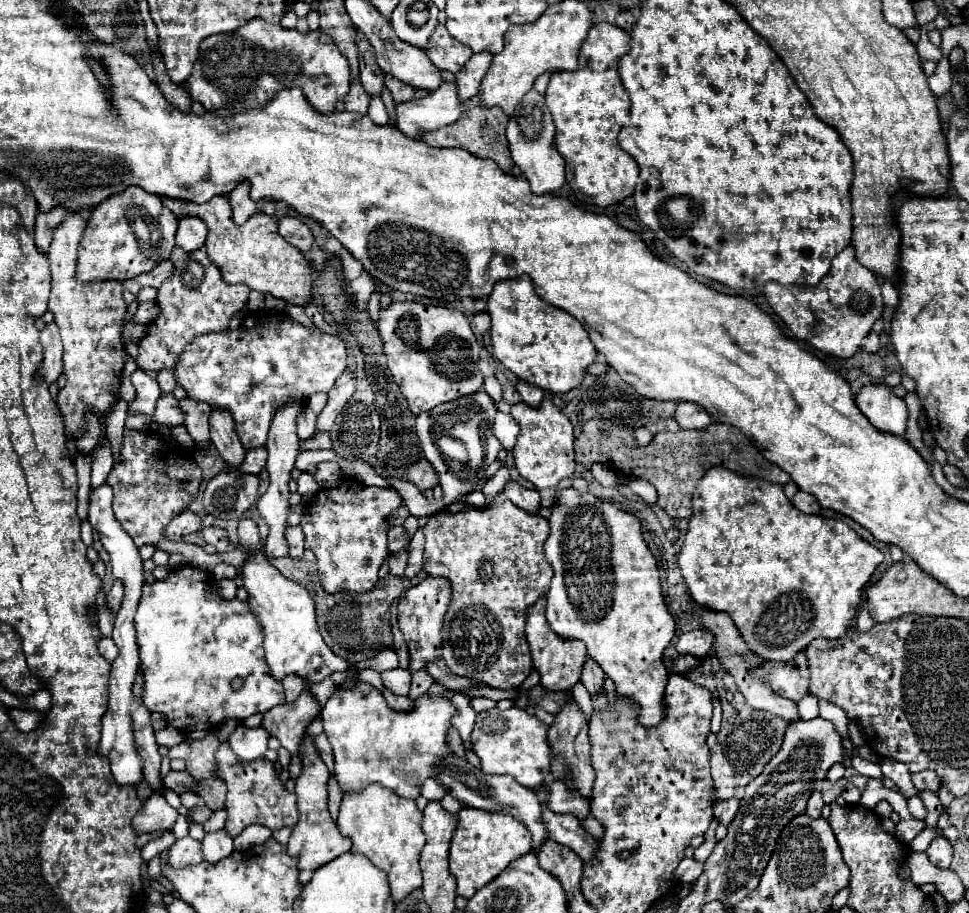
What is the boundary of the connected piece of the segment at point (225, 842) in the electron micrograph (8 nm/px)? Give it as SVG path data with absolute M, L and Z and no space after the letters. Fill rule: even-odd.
M225 831L207 833L203 839L203 859L207 863L219 863L221 859L229 857L233 853L233 839L225 835Z

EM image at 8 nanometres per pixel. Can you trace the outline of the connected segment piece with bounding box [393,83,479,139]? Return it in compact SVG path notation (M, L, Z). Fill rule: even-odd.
M441 83L439 89L431 91L425 99L395 105L393 125L407 137L419 139L421 133L435 131L457 121L463 111L475 105L479 105L477 97L469 103L459 103L455 83Z

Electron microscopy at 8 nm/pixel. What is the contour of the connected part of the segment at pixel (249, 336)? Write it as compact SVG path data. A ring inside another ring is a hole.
M253 311L243 321L257 321L253 331L217 331L195 337L179 355L175 363L175 381L181 385L189 399L205 401L211 407L225 409L235 421L235 433L245 449L263 447L267 441L267 431L273 415L291 399L305 401L313 393L329 391L337 381L337 375L347 367L347 347L339 337L327 335L317 327L307 329L297 319L289 315L273 315L267 311Z

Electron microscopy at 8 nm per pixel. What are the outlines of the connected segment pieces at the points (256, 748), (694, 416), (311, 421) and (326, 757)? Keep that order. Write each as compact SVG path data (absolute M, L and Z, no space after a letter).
M239 725L229 737L229 745L233 747L235 755L239 759L249 759L249 761L265 755L267 741L269 741L269 733L263 727L251 729L245 725Z
M677 403L675 421L681 429L705 429L709 423L713 423L711 415L695 403Z
M304 407L301 413L297 416L297 434L302 440L306 440L314 434L317 421L317 415Z
M321 733L321 735L315 739L315 745L317 745L319 757L325 761L325 765L329 767L329 771L333 771L333 753L331 753L331 745L329 745L329 741L327 741L327 735Z

